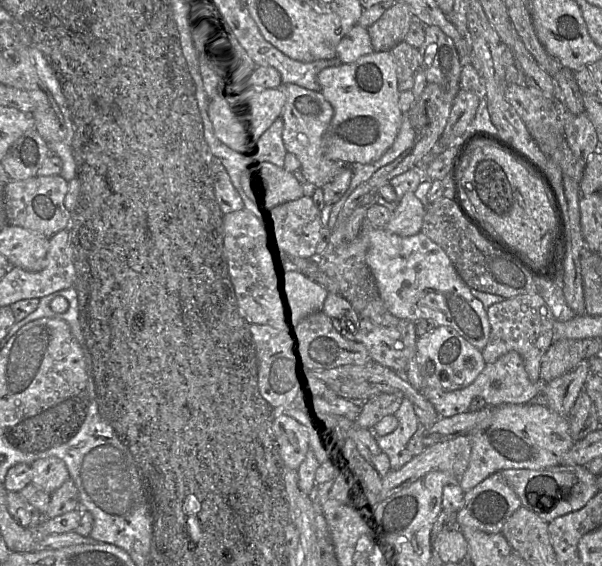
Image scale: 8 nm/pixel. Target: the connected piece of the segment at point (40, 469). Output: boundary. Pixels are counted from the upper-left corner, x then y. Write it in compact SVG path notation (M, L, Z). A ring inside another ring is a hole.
M57 457L38 459L30 467L32 483L49 494L70 478L65 463Z

